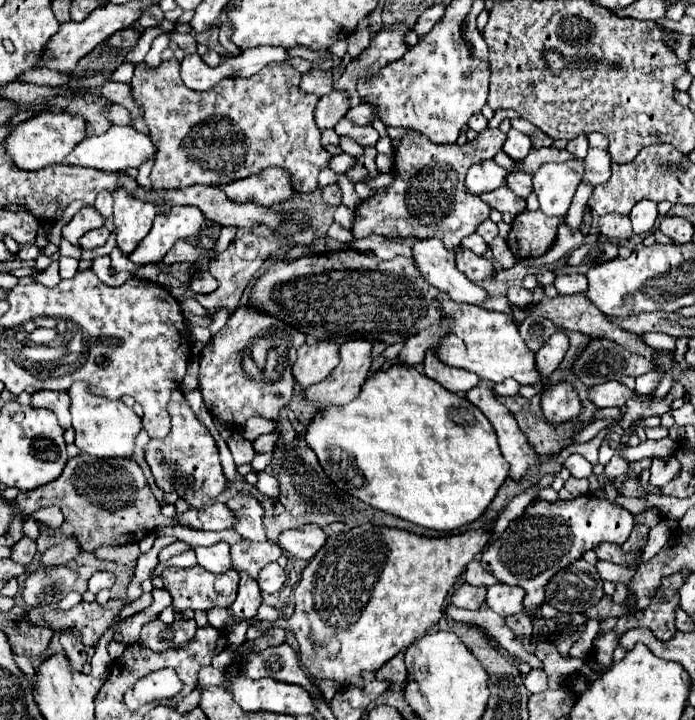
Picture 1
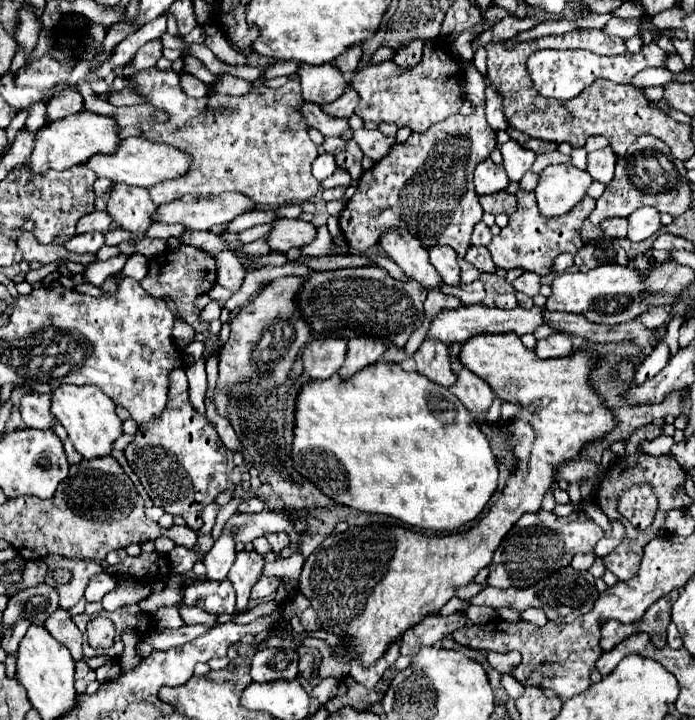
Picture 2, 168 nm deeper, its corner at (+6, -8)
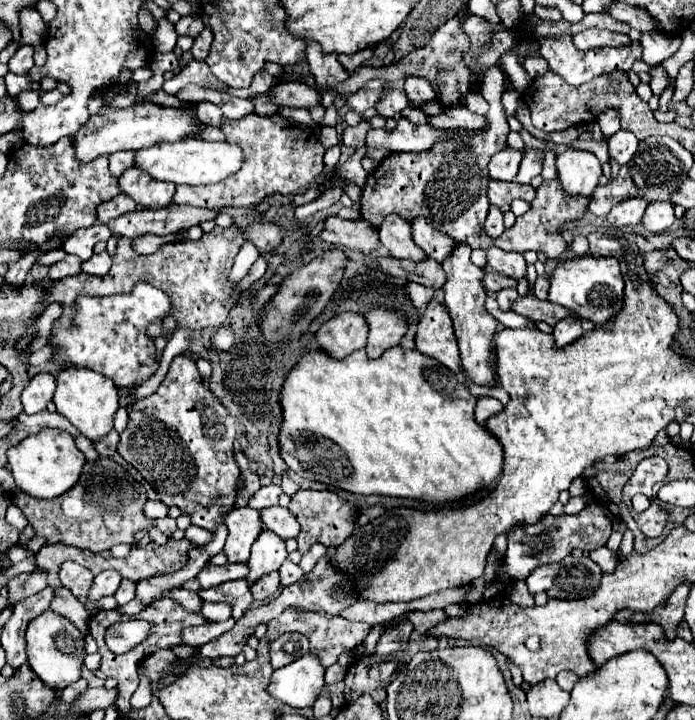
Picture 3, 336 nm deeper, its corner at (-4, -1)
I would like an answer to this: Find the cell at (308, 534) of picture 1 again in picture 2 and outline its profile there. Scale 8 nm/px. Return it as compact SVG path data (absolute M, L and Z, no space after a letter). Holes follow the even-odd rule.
M267 534L265 538L267 538L269 544L273 546L273 552L277 552L277 554L289 544L289 536L285 536L285 534Z

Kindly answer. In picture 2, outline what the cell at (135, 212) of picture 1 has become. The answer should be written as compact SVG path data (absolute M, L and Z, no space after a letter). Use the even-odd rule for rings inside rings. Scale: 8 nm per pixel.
M113 184L107 200L107 212L121 228L133 232L137 238L141 238L151 226L149 216L153 216L155 210L157 206L153 204L149 190L127 184Z

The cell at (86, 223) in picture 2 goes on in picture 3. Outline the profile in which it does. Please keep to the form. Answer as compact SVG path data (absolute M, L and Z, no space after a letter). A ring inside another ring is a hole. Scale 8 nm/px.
M121 193L121 195L113 197L111 201L107 201L107 203L103 203L103 205L97 207L97 221L99 223L107 223L107 221L111 221L115 217L121 217L123 213L131 213L135 209L137 209L135 201L131 197L127 197L127 195Z

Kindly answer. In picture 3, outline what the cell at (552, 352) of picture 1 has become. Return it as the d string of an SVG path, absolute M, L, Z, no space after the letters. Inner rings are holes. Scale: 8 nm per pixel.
M567 317L567 319L561 319L555 327L553 327L553 337L555 337L555 345L561 349L573 341L577 341L579 337L583 335L583 329L581 329L581 323L573 317Z

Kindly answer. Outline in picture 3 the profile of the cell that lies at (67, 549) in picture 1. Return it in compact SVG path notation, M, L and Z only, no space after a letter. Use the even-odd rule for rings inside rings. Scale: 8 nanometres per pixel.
M35 569L31 573L15 575L7 587L9 587L9 601L19 603L21 599L27 599L47 587L47 573L43 573L41 569Z

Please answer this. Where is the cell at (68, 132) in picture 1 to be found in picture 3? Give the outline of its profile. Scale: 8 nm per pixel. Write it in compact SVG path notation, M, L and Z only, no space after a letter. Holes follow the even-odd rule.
M147 101L131 105L127 109L113 109L105 105L99 109L97 115L89 117L83 129L79 129L73 135L73 149L75 149L75 159L79 163L89 163L101 155L111 155L115 151L135 151L135 149L151 147L161 141L181 141L197 131L199 131L199 123L173 107L161 107Z

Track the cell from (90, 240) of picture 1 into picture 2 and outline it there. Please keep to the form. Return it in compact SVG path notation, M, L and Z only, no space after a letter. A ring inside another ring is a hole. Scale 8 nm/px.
M87 232L73 236L65 244L65 250L73 254L85 254L85 252L97 252L103 244L105 244L105 236L101 232Z

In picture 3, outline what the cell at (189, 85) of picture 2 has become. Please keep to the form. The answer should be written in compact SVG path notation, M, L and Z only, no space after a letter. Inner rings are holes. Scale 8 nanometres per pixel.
M199 101L196 105L196 114L200 122L214 127L219 127L223 119L221 108L209 101Z

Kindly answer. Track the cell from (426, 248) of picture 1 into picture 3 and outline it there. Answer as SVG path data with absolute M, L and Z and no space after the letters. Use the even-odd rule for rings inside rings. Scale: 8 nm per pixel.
M387 215L379 227L379 239L389 249L389 255L397 259L409 259L421 263L427 255L411 239L411 223L399 215Z

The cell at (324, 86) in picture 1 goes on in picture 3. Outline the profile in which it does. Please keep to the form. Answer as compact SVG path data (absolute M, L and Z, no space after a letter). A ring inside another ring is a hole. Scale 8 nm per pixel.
M317 43L307 45L307 59L305 61L309 63L309 71L315 77L315 85L319 89L337 87L349 77L349 73L337 61L337 55L335 53L329 53L329 55L321 53Z

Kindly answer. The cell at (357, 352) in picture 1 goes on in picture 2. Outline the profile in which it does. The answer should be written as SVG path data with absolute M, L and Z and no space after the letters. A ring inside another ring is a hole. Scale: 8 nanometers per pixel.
M352 336L348 340L347 358L341 366L341 378L351 378L355 372L375 364L385 352L385 343L372 336Z

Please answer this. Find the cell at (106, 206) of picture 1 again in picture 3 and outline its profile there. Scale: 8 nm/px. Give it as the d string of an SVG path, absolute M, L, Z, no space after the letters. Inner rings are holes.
M119 151L109 155L109 171L113 177L121 177L125 169L133 165L133 153L131 151Z

